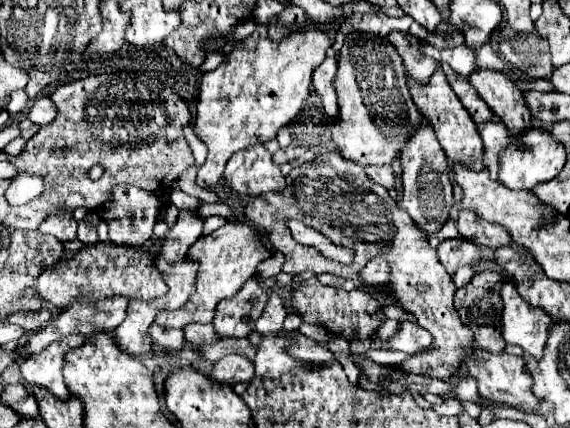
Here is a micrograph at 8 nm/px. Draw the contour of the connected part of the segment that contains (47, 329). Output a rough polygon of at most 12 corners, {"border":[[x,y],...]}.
{"border":[[127,298],[75,304],[29,334],[21,356],[39,354],[69,334],[111,332],[125,318]]}

